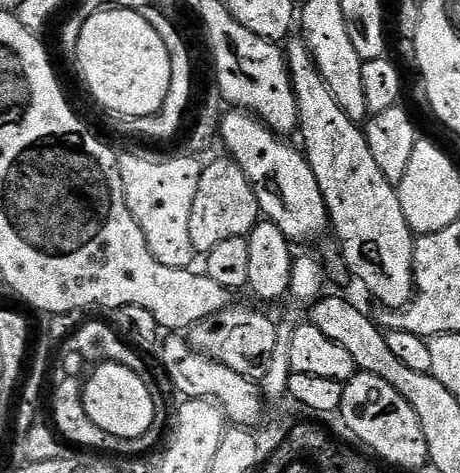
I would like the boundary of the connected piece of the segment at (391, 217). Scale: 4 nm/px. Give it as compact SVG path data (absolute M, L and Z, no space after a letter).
M300 37L288 40L284 48L285 63L288 67L290 84L293 86L297 102L297 122L299 134L305 142L303 154L311 165L311 173L315 173L315 181L319 181L319 189L323 193L325 207L329 210L331 231L337 234L341 242L341 255L349 266L349 271L378 299L385 309L404 309L413 297L413 245L415 236L407 225L407 217L403 217L403 205L399 205L399 197L394 184L383 177L375 157L371 157L371 149L367 149L364 130L343 113L339 101L331 97L331 89L323 81L319 69L315 65L309 46Z

